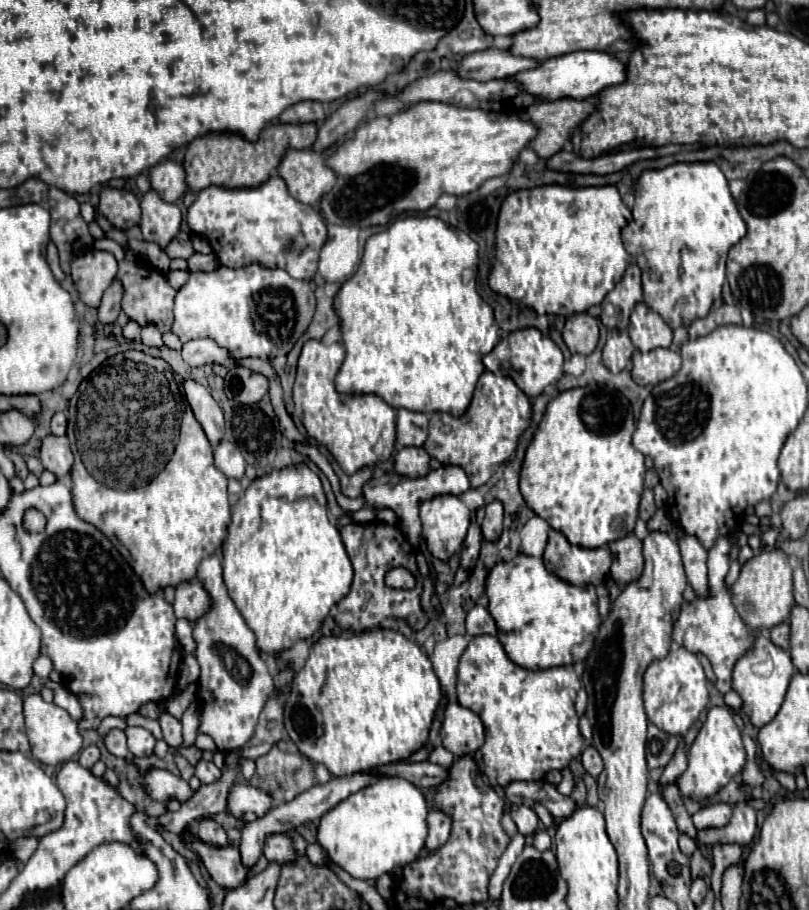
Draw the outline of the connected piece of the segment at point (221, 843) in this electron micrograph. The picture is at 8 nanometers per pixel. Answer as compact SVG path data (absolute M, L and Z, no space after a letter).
M202 819L200 821L200 829L198 829L198 837L214 847L226 847L228 839L226 839L226 831L222 825L218 825L214 819Z

